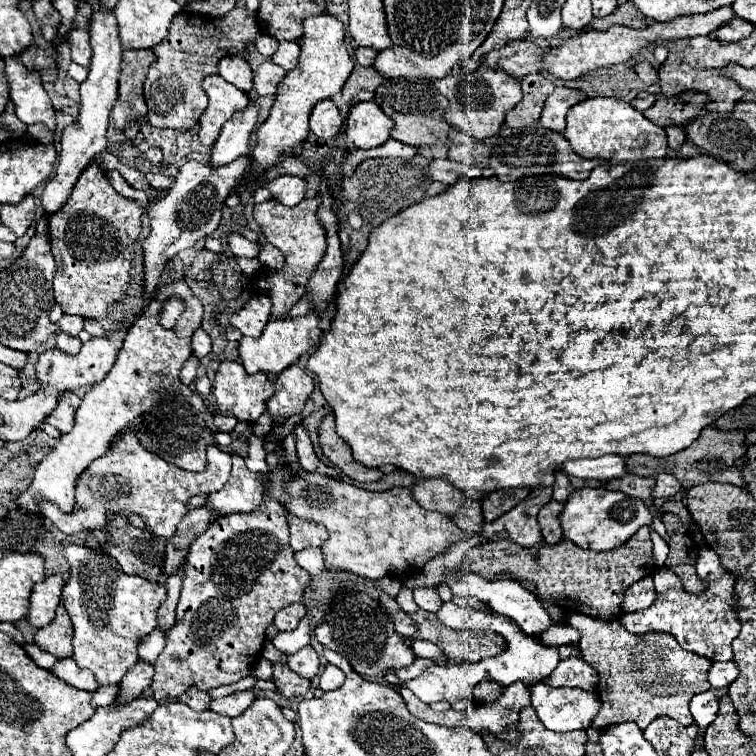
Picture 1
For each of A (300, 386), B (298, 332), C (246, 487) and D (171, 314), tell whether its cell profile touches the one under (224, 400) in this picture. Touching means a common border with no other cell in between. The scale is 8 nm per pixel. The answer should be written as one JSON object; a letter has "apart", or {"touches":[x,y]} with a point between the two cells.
{"A":{"touches":[270,396]},"B":{"touches":[248,372]},"C":"apart","D":"apart"}

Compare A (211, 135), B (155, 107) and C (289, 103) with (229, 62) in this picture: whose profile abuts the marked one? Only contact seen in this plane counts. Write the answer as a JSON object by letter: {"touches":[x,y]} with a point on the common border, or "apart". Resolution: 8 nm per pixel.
{"A":{"touches":[232,84]},"B":{"touches":[228,55]},"C":"apart"}

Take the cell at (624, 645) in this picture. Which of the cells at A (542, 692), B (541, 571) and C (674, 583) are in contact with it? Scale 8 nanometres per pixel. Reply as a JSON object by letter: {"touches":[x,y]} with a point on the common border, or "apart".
{"A":{"touches":[598,710]},"B":{"touches":[592,616]},"C":{"touches":[668,633]}}

